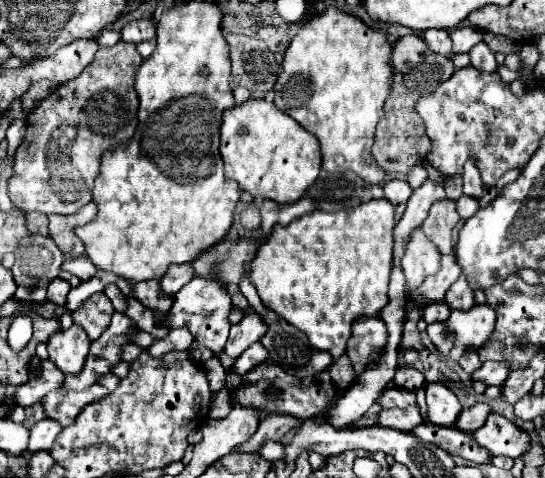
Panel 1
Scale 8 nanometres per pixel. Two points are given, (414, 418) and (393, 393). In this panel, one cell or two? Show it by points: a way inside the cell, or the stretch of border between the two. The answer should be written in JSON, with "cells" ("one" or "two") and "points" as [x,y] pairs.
{"cells":"two","points":[[382,409],[403,409],[411,407],[416,403]]}

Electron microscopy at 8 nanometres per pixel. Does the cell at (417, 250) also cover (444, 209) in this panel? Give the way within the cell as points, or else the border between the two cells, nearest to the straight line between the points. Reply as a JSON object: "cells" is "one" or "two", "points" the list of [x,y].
{"cells":"two","points":[[421,227],[423,229],[423,232],[425,233],[425,236],[428,236],[428,239],[439,249],[439,252],[442,255]]}

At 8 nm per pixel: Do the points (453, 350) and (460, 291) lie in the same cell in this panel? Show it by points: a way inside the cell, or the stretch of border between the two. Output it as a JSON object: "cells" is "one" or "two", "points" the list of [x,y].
{"cells":"two","points":[[452,310],[467,311],[469,308],[471,308],[471,306],[474,306],[476,303]]}

